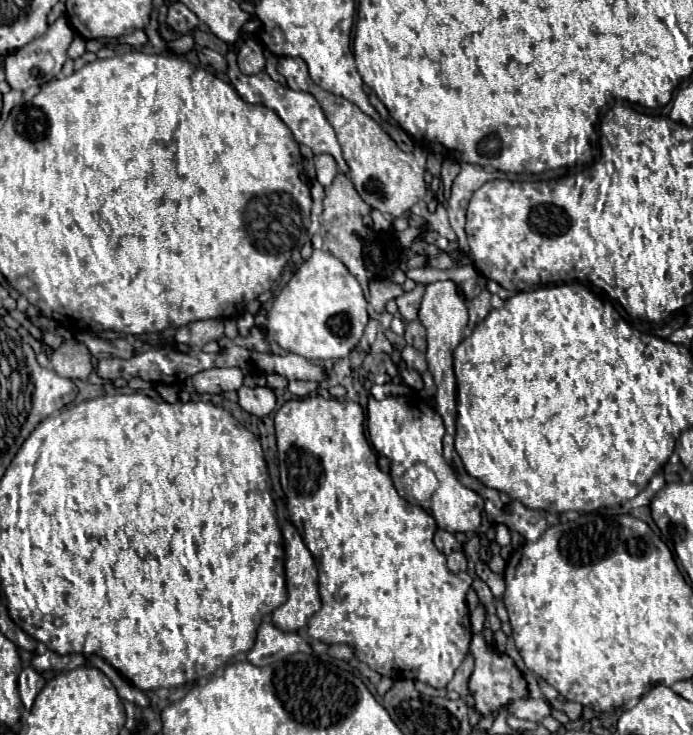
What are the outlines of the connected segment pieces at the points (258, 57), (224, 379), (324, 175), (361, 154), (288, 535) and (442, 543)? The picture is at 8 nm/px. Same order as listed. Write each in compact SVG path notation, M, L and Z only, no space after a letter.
M247 39L237 53L237 65L245 75L259 73L265 67L263 59L263 47L255 39Z
M239 367L209 369L193 375L193 389L199 394L237 391L244 384L244 374Z
M317 155L315 157L316 179L327 189L335 175L337 175L337 163L331 155Z
M283 57L279 61L279 73L287 79L287 85L291 89L307 91L311 93L329 123L333 125L339 145L343 149L343 157L349 165L348 176L351 177L357 193L361 199L371 205L373 209L379 209L381 213L389 213L391 217L405 215L413 205L417 205L425 197L425 167L421 167L413 153L405 153L395 147L393 139L379 127L377 121L373 121L369 115L365 115L357 105L349 103L343 97L335 97L327 91L323 91L319 85L315 85L307 73L307 65L303 59Z
M290 522L282 526L285 551L285 581L287 581L287 601L273 611L273 625L285 632L297 632L307 626L309 617L321 609L321 597L317 593L317 565L305 547L301 535Z
M438 529L434 535L434 544L445 555L449 555L451 551L463 551L459 545L457 545L457 541L455 541L455 537L453 535L449 535L449 532Z

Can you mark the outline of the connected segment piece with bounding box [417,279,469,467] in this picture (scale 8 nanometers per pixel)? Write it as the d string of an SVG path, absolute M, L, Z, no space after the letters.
M433 281L425 285L425 293L423 293L423 301L419 307L419 321L421 325L427 329L427 365L429 365L429 373L435 379L435 385L443 391L435 395L437 401L437 413L443 417L447 435L443 441L443 455L451 465L459 467L459 459L457 453L453 449L453 437L455 437L455 403L457 403L457 393L455 393L455 375L453 375L453 351L455 347L461 343L463 339L463 329L467 327L469 321L469 313L467 313L467 305L463 295L459 293L459 287L455 281Z

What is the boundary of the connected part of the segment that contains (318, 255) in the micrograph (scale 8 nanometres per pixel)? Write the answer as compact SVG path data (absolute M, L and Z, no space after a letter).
M315 249L311 257L295 271L271 305L271 329L267 315L267 335L291 353L309 361L347 357L363 337L369 321L367 301L359 281L329 251Z

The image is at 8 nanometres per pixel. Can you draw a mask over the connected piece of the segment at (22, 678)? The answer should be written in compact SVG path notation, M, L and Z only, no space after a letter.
M25 667L25 669L19 673L17 685L19 685L21 701L23 701L23 705L29 709L29 707L33 705L37 693L39 693L41 687L45 685L45 679L43 679L33 667Z

